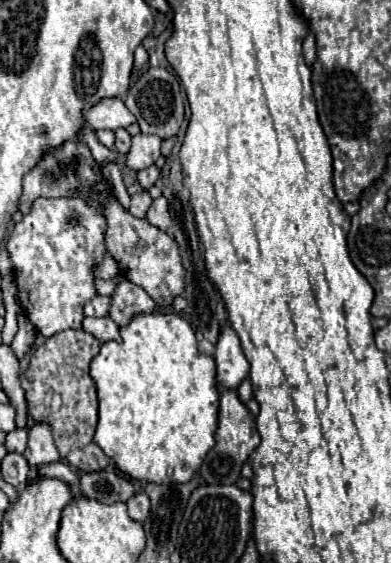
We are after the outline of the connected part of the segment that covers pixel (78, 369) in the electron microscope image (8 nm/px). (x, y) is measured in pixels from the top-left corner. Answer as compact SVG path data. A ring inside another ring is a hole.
M62 330L46 338L34 352L30 368L22 378L22 388L28 402L28 414L36 422L46 422L52 428L56 448L68 464L84 472L104 470L112 460L94 442L94 418L98 418L98 400L94 380L88 376L88 364L96 356L100 342L84 330ZM60 398L60 408L52 410L52 400Z

